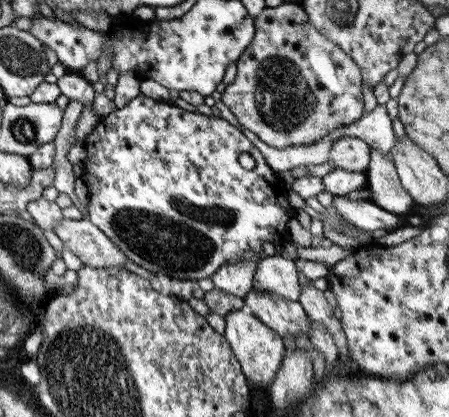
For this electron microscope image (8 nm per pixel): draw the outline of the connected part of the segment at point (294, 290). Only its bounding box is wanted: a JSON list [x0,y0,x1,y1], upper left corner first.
[254,252,301,301]

